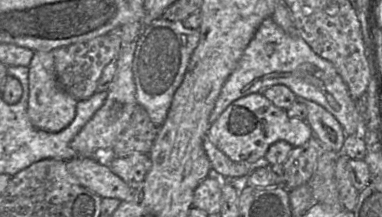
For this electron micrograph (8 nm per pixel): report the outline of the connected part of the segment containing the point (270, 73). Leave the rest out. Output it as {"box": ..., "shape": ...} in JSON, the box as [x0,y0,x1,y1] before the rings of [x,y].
{"box":[209,17,362,136],"shape":[[[271,17],[263,20],[254,37],[245,49],[237,67],[224,83],[215,106],[209,116],[209,122],[215,122],[220,114],[234,101],[275,86],[288,87],[298,99],[313,101],[331,113],[341,125],[346,136],[360,134],[362,117],[357,111],[356,101],[351,97],[348,87],[331,62],[317,55],[299,34],[289,34],[277,25]]]}

